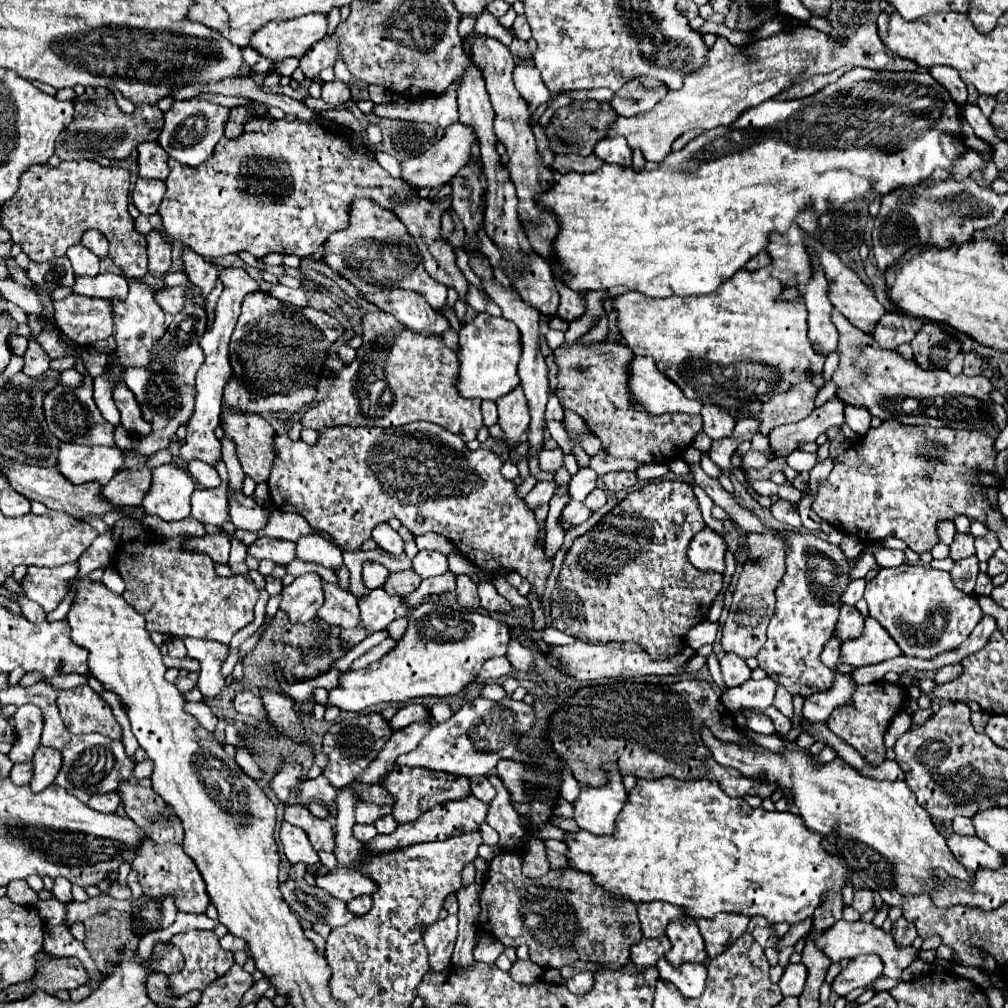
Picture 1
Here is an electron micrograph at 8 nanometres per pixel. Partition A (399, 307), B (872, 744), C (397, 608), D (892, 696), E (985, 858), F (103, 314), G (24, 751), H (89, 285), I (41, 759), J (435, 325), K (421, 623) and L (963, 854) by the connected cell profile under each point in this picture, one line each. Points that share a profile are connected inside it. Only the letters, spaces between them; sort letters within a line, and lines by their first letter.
A J
B D
C
E L
F
G
H
I
K

